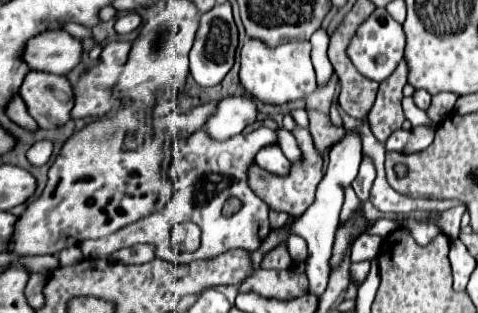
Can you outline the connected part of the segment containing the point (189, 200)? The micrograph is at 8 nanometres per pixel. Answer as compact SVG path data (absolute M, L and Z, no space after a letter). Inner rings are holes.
M261 127L253 133L247 133L247 135L243 135L243 133L235 135L225 141L211 139L205 129L199 129L197 133L193 133L189 137L187 143L181 143L179 147L171 147L171 163L167 165L167 175L175 189L171 201L163 209L127 225L127 227L121 227L119 231L111 233L107 239L89 239L89 241L79 243L83 257L85 259L107 257L107 255L111 255L123 247L131 247L135 243L151 243L155 247L155 257L171 261L173 265L179 267L179 265L187 265L195 259L213 259L229 249L245 249L249 253L257 251L261 247L261 243L267 239L267 235L271 233L271 225L267 219L269 207L259 197L255 197L253 191L249 189L247 167L253 163L255 153L261 147L271 145L271 143L277 143L275 131L265 129L265 127ZM227 197L239 197L243 201L243 207L229 219L221 215L221 209L223 209L223 203ZM181 221L193 221L203 231L201 247L195 253L179 255L179 253L173 253L173 249L171 249L171 227Z

